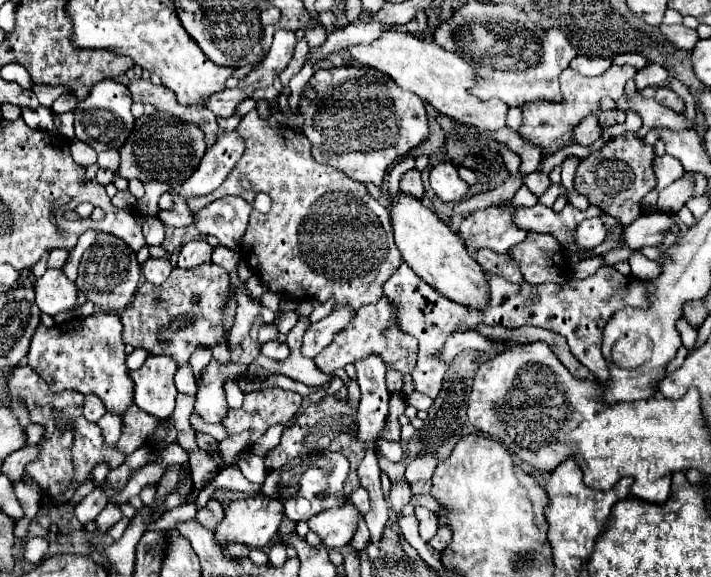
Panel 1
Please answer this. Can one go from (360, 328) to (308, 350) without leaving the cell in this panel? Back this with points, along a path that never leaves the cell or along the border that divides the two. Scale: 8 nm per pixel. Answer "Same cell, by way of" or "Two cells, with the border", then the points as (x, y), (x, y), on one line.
Two cells, with the border (314, 359), (355, 319), (357, 311)

